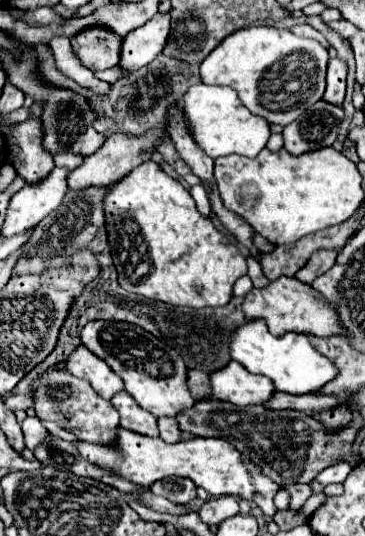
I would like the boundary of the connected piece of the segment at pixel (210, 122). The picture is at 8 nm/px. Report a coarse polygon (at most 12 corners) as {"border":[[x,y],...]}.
{"border":[[231,87],[183,97],[191,137],[213,159],[257,157],[271,135]]}

